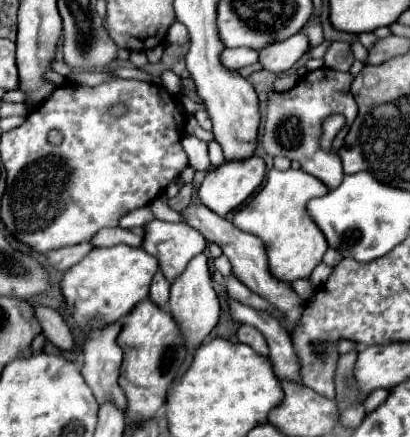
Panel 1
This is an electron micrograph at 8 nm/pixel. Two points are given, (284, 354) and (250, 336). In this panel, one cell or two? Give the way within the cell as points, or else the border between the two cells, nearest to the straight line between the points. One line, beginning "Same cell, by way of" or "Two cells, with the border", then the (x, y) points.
Two cells, with the border (241, 324), (252, 325), (252, 327), (260, 331), (268, 344), (269, 356)

